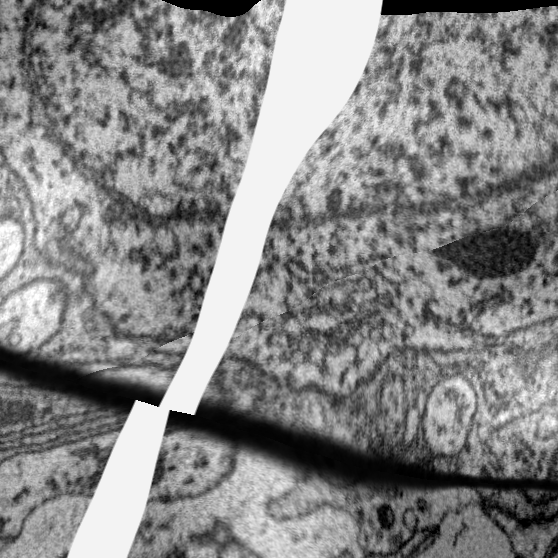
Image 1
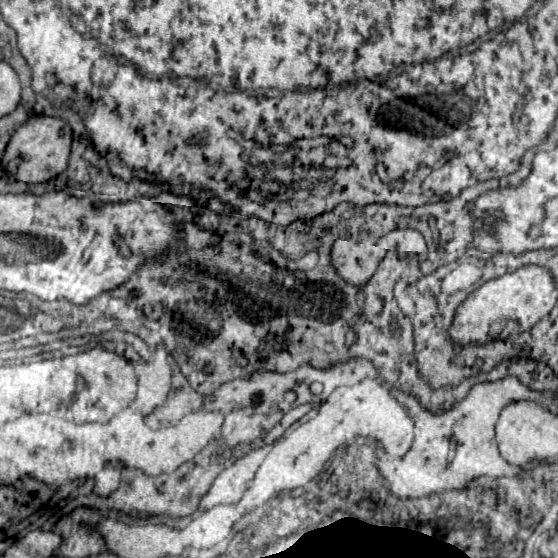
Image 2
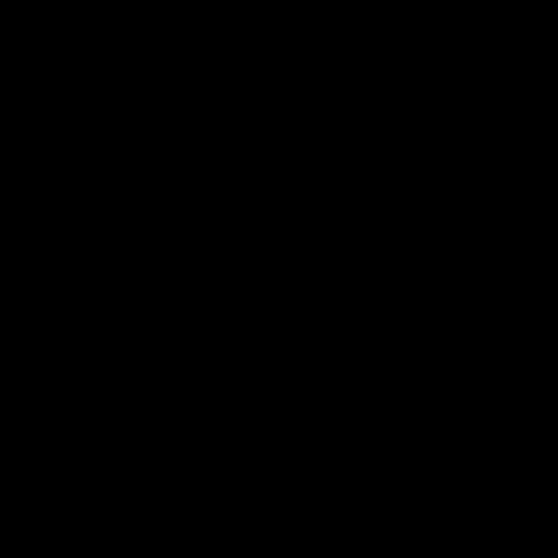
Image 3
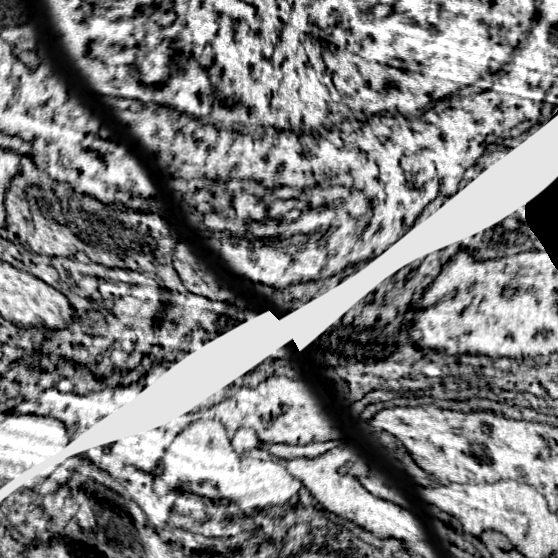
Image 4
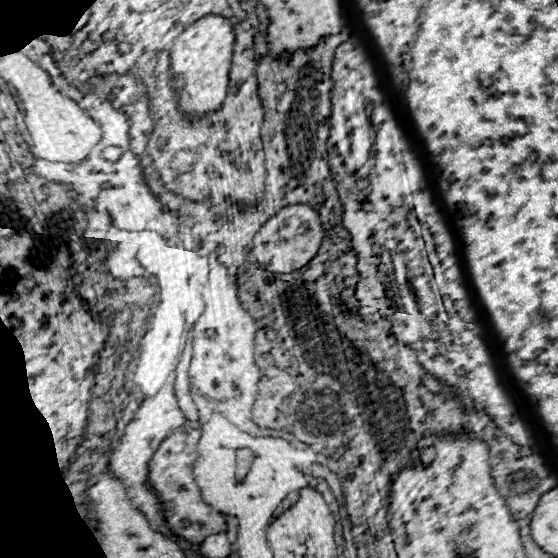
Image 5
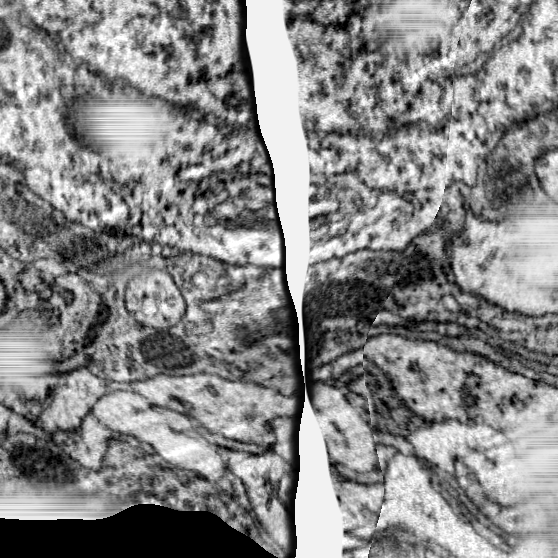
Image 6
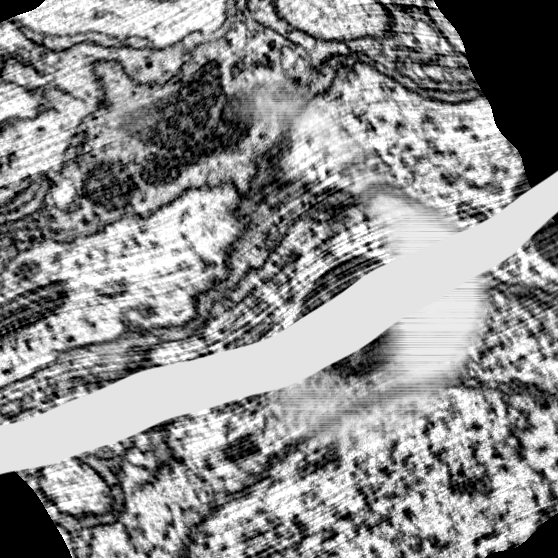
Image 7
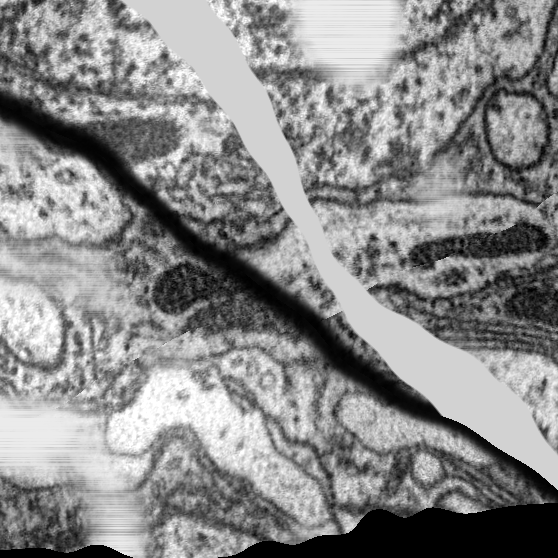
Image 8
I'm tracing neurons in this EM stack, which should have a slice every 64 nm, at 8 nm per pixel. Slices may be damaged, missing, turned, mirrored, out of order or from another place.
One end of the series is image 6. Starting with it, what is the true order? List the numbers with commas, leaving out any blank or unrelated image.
6, 4, 5, 1, 2, 8, 7

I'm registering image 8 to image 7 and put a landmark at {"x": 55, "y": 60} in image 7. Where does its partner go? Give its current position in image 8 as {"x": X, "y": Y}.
{"x": 320, "y": 443}

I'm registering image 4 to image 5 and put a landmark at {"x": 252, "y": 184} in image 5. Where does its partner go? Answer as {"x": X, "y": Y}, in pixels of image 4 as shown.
{"x": 148, "y": 291}

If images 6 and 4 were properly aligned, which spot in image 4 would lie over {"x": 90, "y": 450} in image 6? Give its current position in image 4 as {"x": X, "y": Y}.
{"x": 153, "y": 491}

